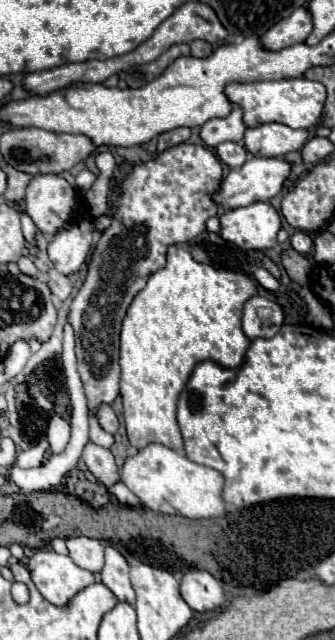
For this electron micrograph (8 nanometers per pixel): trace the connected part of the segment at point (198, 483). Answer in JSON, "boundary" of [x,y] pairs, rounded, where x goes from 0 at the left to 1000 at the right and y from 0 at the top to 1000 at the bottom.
{"boundary":[[[448,694],[406,713],[376,716],[358,741],[364,753],[424,781],[430,791],[460,800],[537,803],[567,813],[675,806],[675,788],[663,781],[663,741],[639,731],[585,725],[549,709],[531,709],[484,694]]]}

